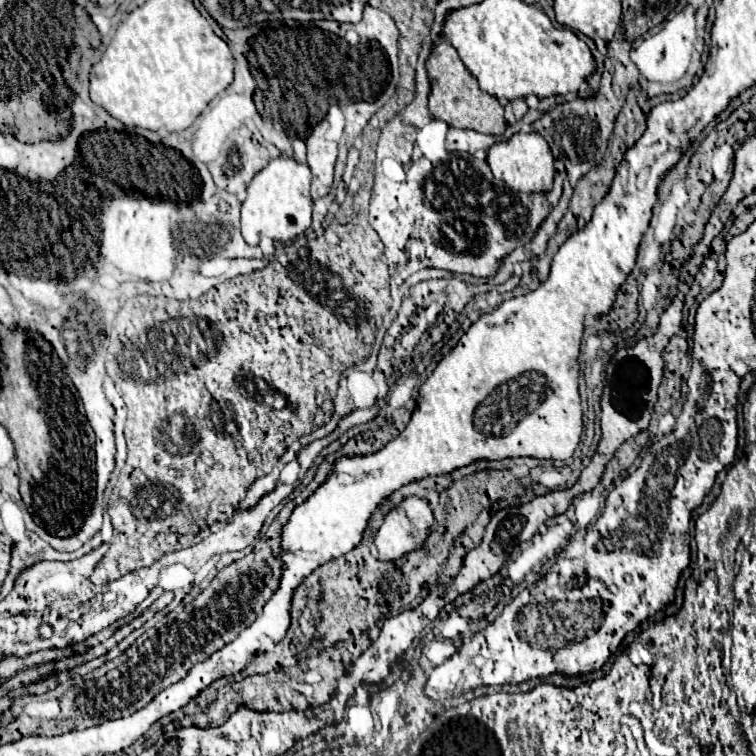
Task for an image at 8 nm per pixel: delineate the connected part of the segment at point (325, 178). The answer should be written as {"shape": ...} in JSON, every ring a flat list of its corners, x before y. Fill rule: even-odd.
{"shape":[[321,120,311,134,305,138,307,144,307,162,313,172,311,196,321,198,329,192,333,184,333,166,337,160,337,142,327,138,329,122]]}

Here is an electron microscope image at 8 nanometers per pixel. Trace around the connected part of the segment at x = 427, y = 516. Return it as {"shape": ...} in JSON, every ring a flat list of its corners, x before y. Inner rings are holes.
{"shape":[[417,496,403,498,403,502,397,504,395,508,391,508,391,512,383,518,381,528,375,534,375,546,379,550,379,556,383,560,397,560,405,554,409,554,411,550,423,546,423,540,427,538,427,534,431,530,431,522,433,522,433,512,425,500,421,500]]}

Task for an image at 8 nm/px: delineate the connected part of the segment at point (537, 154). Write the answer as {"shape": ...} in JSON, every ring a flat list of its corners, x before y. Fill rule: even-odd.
{"shape":[[517,132,505,142,495,142,487,150,487,162,493,170,493,176,517,192,547,192,547,188,553,184,553,154,545,138,537,132]]}

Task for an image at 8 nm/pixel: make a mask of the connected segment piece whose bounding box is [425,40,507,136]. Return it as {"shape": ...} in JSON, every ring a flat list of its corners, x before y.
{"shape":[[439,40,429,58,427,58,427,72,431,78,431,92,429,92,429,112,433,118,439,118,443,122,447,122,449,126,455,128,471,128,483,134,503,134,507,122,503,118,503,106,497,102,495,96,483,92,475,80,475,76,471,76,467,72,467,68,463,68,463,62,459,60,455,48,451,48,451,44,447,44,445,40]]}

